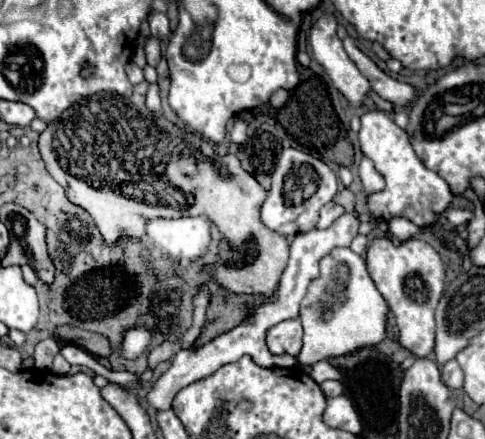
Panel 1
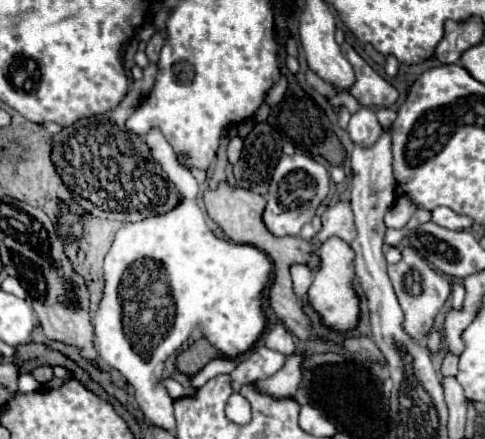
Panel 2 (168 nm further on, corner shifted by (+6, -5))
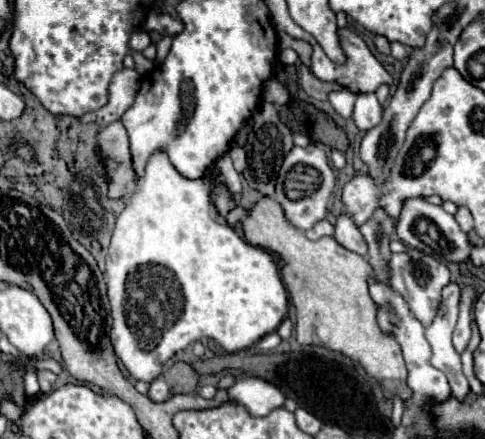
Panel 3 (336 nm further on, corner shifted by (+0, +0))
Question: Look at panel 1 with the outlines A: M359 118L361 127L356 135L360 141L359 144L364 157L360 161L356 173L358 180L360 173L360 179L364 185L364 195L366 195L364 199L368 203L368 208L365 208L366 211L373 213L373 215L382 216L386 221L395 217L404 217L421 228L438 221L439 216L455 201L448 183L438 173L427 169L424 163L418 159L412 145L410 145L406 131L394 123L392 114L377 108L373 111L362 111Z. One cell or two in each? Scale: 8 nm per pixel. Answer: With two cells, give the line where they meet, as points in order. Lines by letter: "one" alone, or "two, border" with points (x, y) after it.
A: two, border (364, 156), (367, 156), (373, 162), (375, 169), (384, 180), (383, 189), (366, 199)

